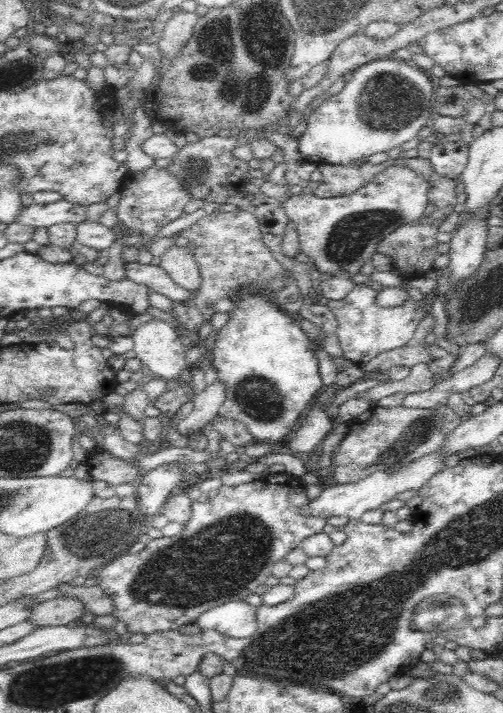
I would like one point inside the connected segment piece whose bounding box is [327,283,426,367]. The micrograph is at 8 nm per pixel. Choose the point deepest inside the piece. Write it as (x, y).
(364, 330)

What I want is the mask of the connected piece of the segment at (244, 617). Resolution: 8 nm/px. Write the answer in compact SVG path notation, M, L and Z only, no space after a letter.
M228 601L212 608L197 620L204 630L214 630L234 638L252 637L257 631L257 608L247 601Z

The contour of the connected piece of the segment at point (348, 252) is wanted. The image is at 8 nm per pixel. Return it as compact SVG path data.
M390 166L388 170L378 173L372 182L360 187L356 192L336 198L318 198L318 196L301 193L292 195L283 208L289 221L296 224L301 258L309 261L320 272L349 272L358 274L365 262L370 262L376 254L378 243L401 226L412 224L426 212L428 206L429 182L404 166Z

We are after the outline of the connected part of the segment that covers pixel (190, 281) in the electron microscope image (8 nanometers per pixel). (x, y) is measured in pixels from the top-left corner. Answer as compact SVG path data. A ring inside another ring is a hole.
M172 246L161 256L161 267L184 290L198 294L202 288L202 275L194 257L186 247Z

